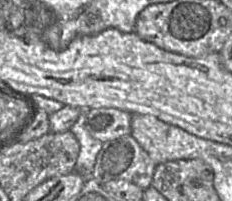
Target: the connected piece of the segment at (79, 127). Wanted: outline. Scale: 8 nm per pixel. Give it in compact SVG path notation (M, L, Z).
M82 110L69 131L75 135L80 145L75 171L84 177L92 177L96 158L103 142L92 137L87 130L87 110Z

